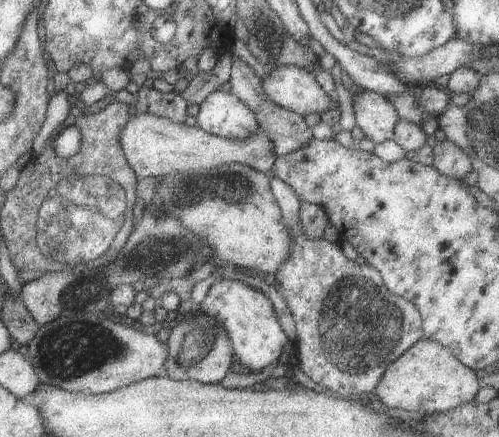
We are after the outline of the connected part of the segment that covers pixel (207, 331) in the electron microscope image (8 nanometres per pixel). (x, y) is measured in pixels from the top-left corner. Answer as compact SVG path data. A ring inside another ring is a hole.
M201 316L192 317L188 325L175 323L171 325L171 334L169 336L168 360L164 364L167 377L177 381L198 381L202 384L216 384L222 382L222 379L234 358L234 349L228 340L228 334L219 324L214 324L209 319Z

